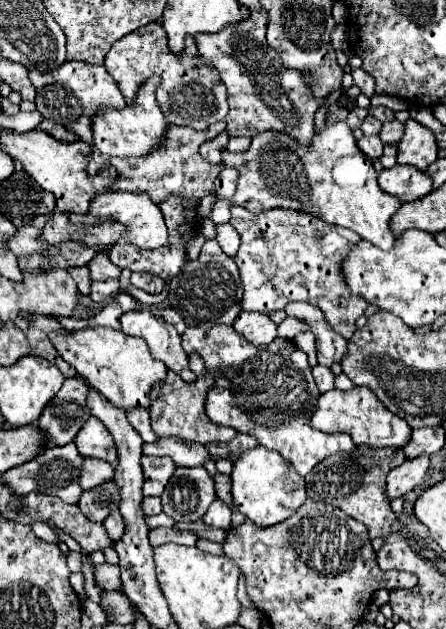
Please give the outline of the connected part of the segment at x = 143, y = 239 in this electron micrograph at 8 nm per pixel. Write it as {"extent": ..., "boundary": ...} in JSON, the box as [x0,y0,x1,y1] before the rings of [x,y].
{"extent":[68,191,168,249],"boundary":[[[108,191],[108,193],[98,194],[91,205],[90,211],[83,215],[74,215],[68,213],[70,223],[76,225],[88,225],[94,227],[96,223],[100,223],[102,218],[108,218],[110,221],[122,223],[126,227],[126,237],[130,243],[142,247],[142,249],[156,249],[162,245],[168,245],[168,233],[166,233],[166,225],[164,225],[164,217],[160,213],[160,209],[148,199],[148,195],[134,195],[134,193],[122,193],[122,191]]]}

